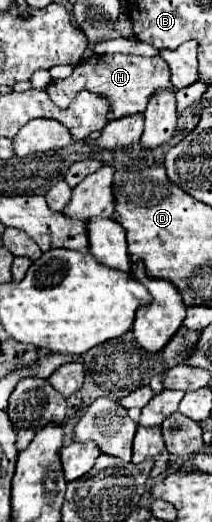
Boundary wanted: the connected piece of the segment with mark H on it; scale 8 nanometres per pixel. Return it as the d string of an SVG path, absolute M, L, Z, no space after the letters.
M93 54L89 60L77 64L69 78L51 82L47 86L47 90L51 94L51 100L59 108L67 108L79 90L91 90L95 94L101 94L111 104L111 110L109 110L111 120L117 120L123 116L133 116L133 114L143 114L151 94L155 94L159 90L175 92L175 88L171 86L171 80L169 80L167 64L163 62L163 58L159 58L159 56L141 58L141 56L129 56L129 54L113 54L113 56Z

